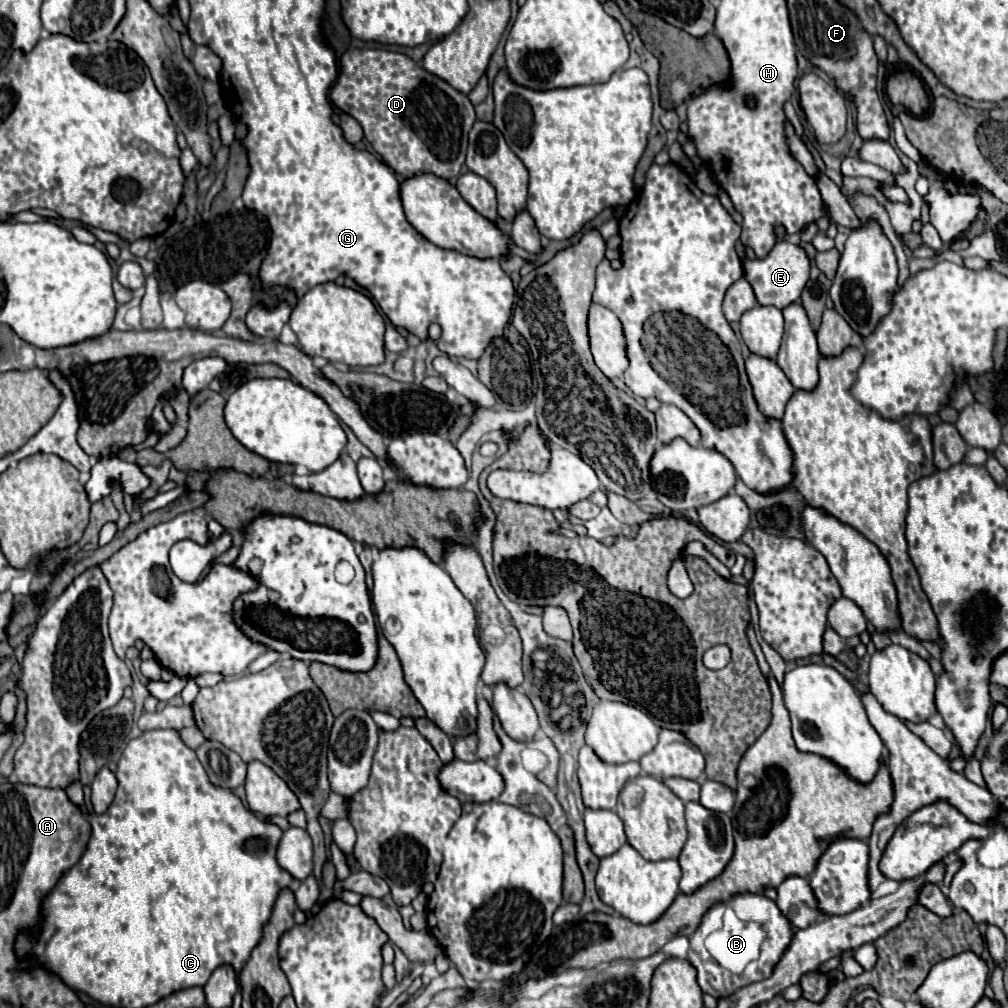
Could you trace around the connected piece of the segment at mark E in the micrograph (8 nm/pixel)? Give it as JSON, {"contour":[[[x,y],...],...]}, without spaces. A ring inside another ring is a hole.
{"contour":[[[779,240],[765,258],[761,258],[761,260],[749,260],[747,258],[743,262],[743,266],[745,266],[745,278],[753,286],[757,302],[761,306],[775,306],[779,310],[787,308],[787,304],[799,302],[799,296],[801,296],[801,292],[809,280],[807,254],[799,246],[789,244],[785,240]]]}

